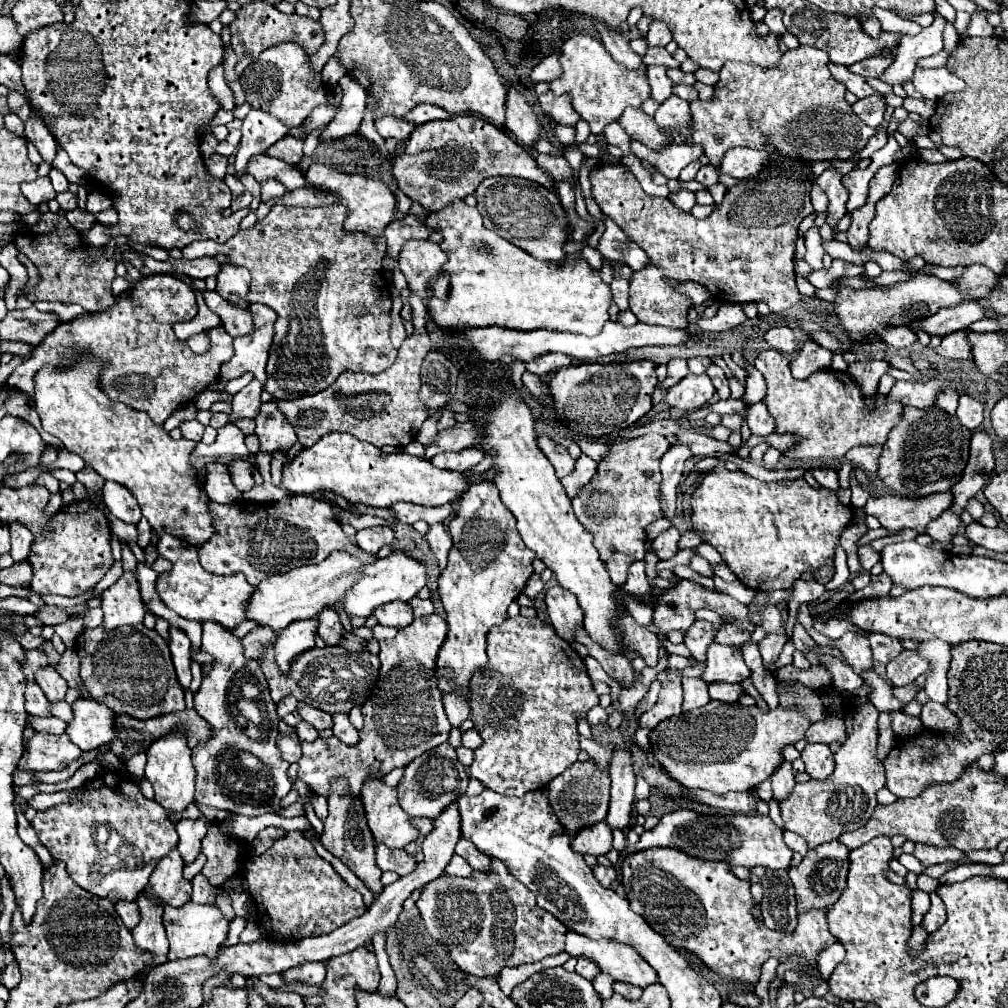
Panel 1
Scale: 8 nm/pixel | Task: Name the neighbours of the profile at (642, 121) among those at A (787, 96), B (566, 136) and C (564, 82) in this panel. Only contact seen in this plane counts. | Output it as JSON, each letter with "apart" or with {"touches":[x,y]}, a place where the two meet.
{"A":{"touches":[665,135]},"B":"apart","C":{"touches":[626,108]}}

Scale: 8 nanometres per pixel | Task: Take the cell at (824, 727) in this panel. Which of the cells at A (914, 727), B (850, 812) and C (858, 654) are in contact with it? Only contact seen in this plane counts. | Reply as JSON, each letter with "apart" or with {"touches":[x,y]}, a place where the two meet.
{"A":"apart","B":{"touches":[846,732]},"C":"apart"}

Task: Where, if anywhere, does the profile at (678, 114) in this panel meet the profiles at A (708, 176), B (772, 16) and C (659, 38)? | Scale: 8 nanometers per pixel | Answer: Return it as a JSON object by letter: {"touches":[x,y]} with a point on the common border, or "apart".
{"A":"apart","B":"apart","C":"apart"}

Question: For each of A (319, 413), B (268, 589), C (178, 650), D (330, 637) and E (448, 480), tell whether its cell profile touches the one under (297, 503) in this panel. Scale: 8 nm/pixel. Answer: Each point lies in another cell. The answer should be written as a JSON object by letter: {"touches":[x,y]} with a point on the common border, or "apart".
{"A":"apart","B":{"touches":[316,562]},"C":"apart","D":"apart","E":{"touches":[306,494]}}

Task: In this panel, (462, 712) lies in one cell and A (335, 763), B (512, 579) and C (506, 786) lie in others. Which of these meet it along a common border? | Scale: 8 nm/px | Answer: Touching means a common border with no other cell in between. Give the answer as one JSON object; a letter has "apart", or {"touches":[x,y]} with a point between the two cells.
{"A":{"touches":[445,713]},"B":{"touches":[458,695]},"C":{"touches":[470,710]}}

